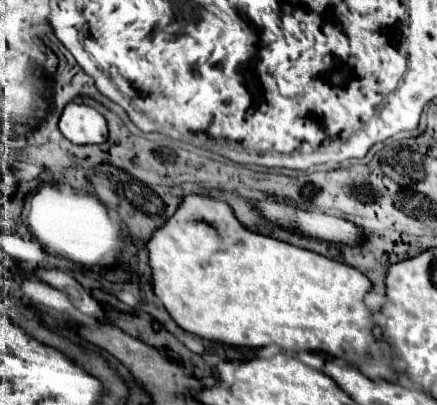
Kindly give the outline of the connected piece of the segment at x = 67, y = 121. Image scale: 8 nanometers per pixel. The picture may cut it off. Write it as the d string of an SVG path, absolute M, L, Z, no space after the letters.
M68 103L60 115L62 135L76 145L100 145L108 139L106 119L88 105Z

